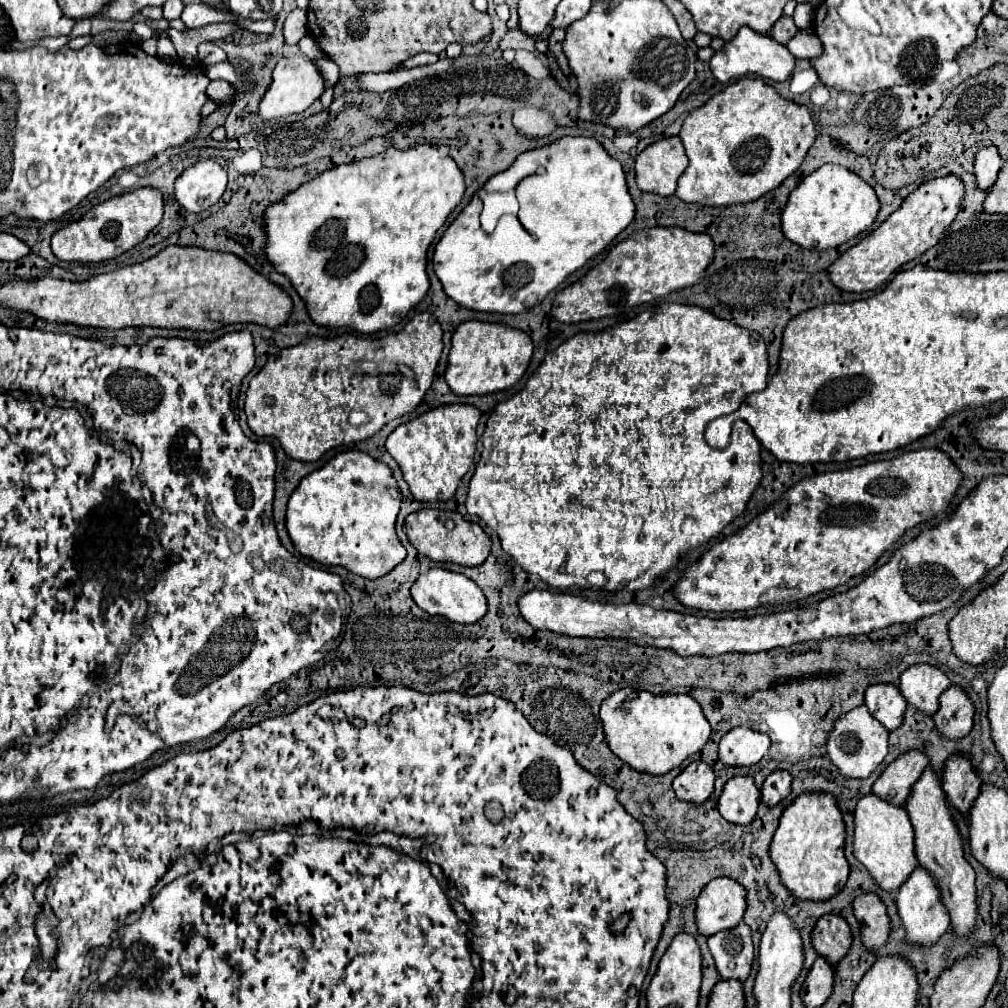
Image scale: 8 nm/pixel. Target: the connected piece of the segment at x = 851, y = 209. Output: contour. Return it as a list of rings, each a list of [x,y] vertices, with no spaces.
[[[822,165],[814,173],[806,175],[790,193],[782,211],[782,231],[792,243],[804,249],[830,249],[868,231],[878,211],[880,201],[866,181],[846,167]]]

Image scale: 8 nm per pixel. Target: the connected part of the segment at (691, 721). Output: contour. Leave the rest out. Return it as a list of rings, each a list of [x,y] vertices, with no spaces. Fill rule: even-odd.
[[[620,689],[600,705],[600,721],[612,753],[632,769],[650,775],[664,775],[678,767],[686,757],[700,751],[712,733],[700,705],[686,693],[652,695],[648,691]]]

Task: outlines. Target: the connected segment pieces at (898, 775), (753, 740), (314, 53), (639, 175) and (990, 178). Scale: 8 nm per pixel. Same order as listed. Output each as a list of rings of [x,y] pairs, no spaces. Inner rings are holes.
[[[910,749],[902,753],[882,771],[882,775],[872,785],[872,793],[890,803],[904,805],[910,795],[912,783],[920,779],[926,765],[928,765],[928,757],[922,751]]]
[[[734,727],[720,739],[720,759],[726,765],[754,765],[768,753],[768,749],[770,737],[748,727]]]
[[[306,35],[298,45],[300,45],[302,53],[304,53],[304,55],[308,55],[310,59],[328,59],[328,55],[326,55],[326,53],[322,53],[322,49],[318,47],[318,43],[314,41],[314,37],[312,37],[312,35]]]
[[[668,137],[648,145],[636,157],[636,185],[640,191],[670,197],[678,177],[686,171],[688,157],[680,137]]]
[[[986,147],[976,155],[974,161],[974,175],[976,175],[976,187],[978,189],[990,189],[996,181],[996,175],[1002,167],[1000,155],[996,155],[996,147]]]

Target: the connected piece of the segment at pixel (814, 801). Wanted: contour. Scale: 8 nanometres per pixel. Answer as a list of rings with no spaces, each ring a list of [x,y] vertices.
[[[804,791],[784,809],[770,845],[770,857],[784,885],[798,899],[830,899],[844,887],[850,875],[844,841],[846,825],[836,797],[824,791]]]

